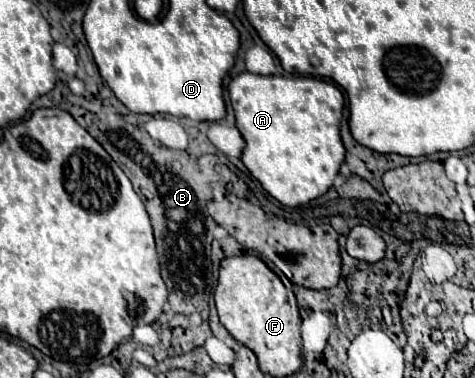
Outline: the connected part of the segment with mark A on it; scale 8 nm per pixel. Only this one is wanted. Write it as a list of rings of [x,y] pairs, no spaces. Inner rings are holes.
[[[242,72],[228,84],[236,114],[236,128],[246,140],[242,162],[262,188],[282,206],[296,208],[322,196],[334,182],[344,162],[340,118],[342,92],[312,76],[263,76]]]

